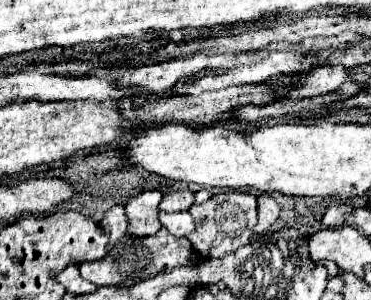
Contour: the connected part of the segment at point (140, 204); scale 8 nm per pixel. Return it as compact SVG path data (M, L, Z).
M143 191L141 195L133 197L127 205L127 219L129 219L129 235L135 237L147 237L153 235L157 229L161 229L159 223L159 201L161 201L161 193L159 191Z

